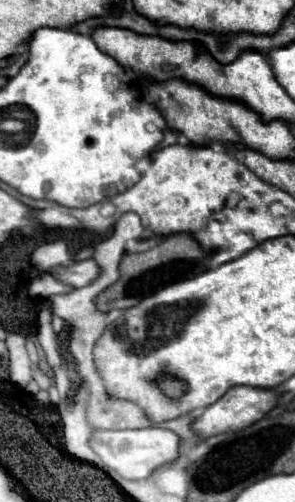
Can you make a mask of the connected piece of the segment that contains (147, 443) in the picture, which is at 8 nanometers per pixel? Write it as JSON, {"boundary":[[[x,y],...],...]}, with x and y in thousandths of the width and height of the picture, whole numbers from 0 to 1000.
{"boundary":[[[502,851],[475,859],[346,859],[325,855],[305,875],[305,890],[319,902],[400,946],[420,954],[495,954],[529,930],[597,918],[603,914],[603,886],[610,875],[597,863],[542,855],[542,851]]]}

